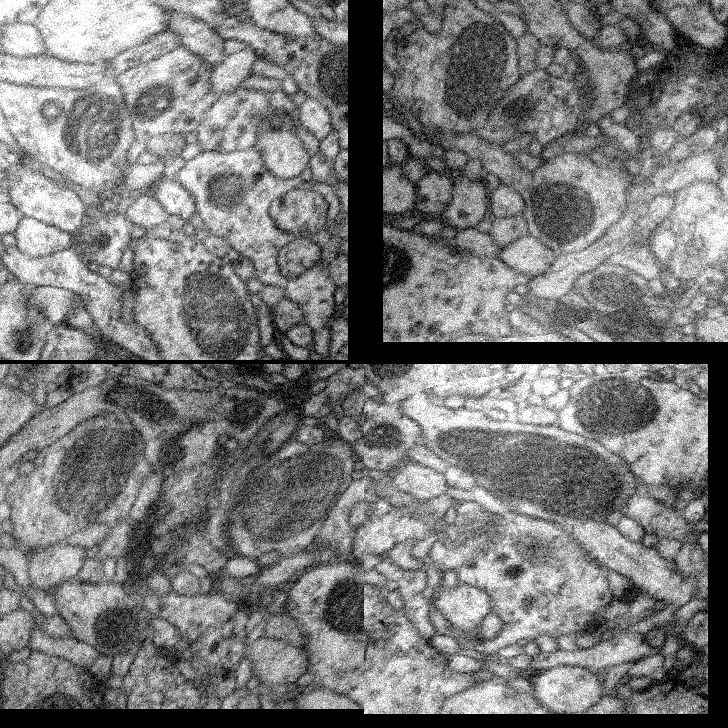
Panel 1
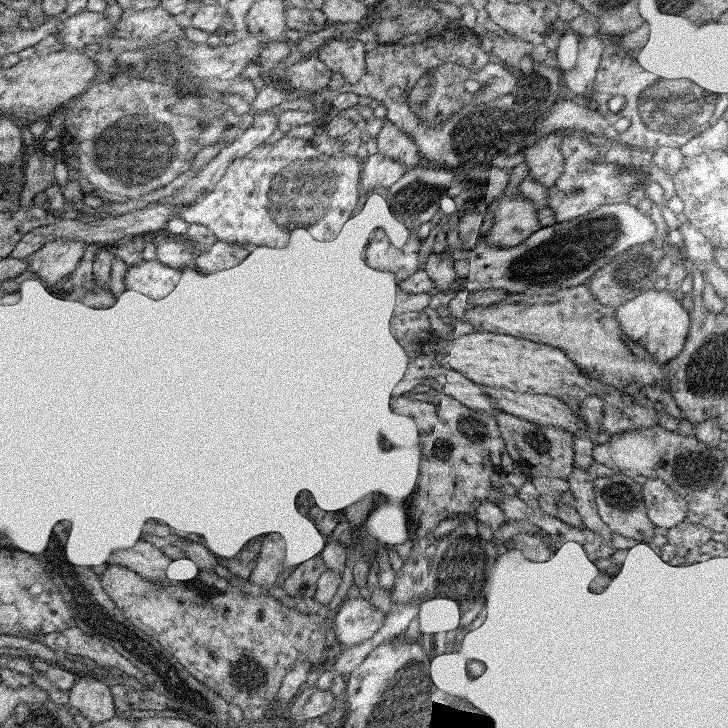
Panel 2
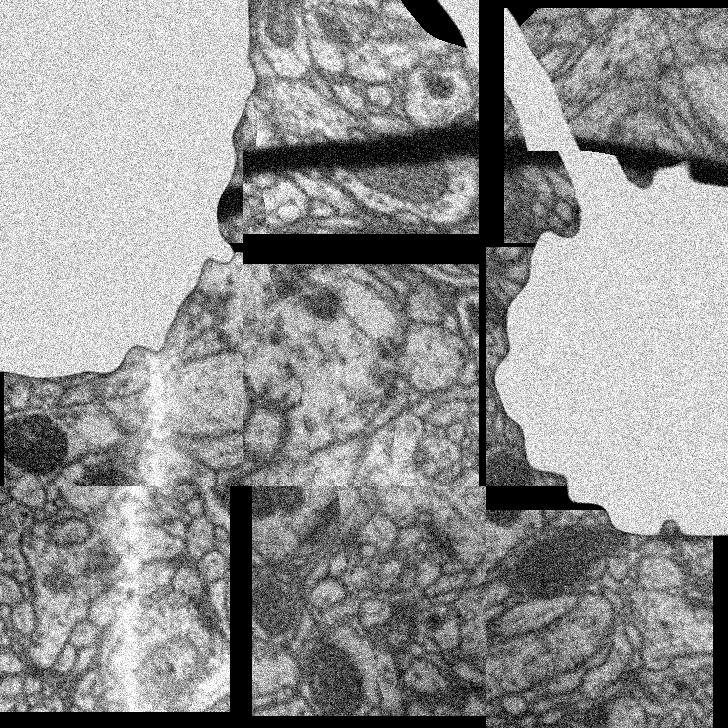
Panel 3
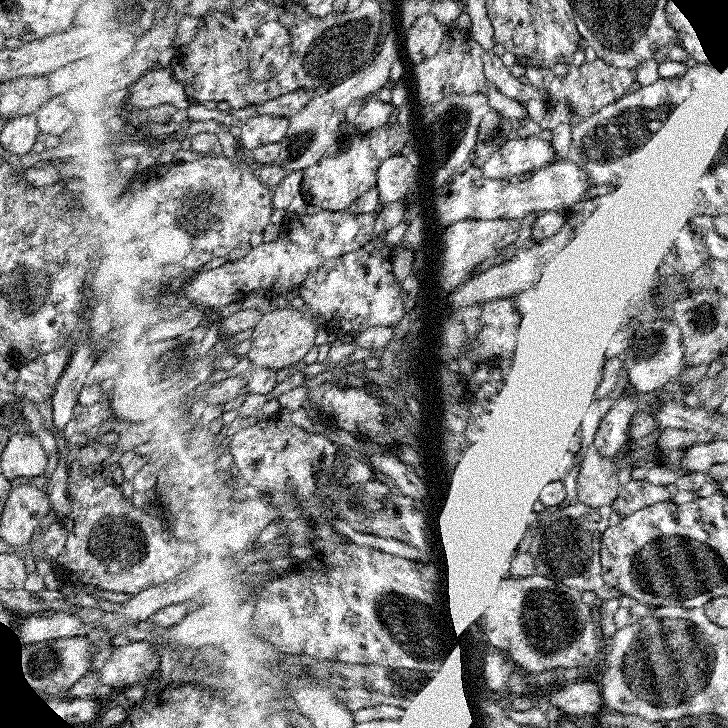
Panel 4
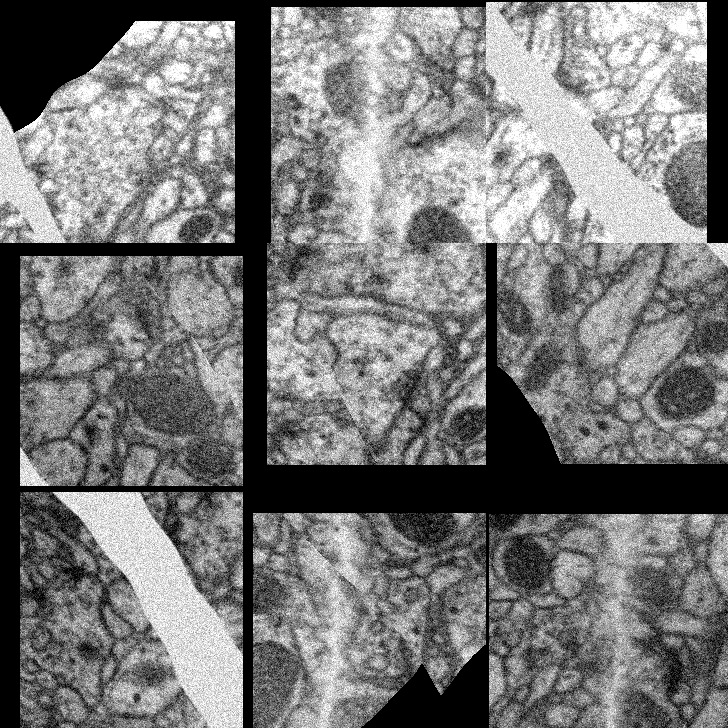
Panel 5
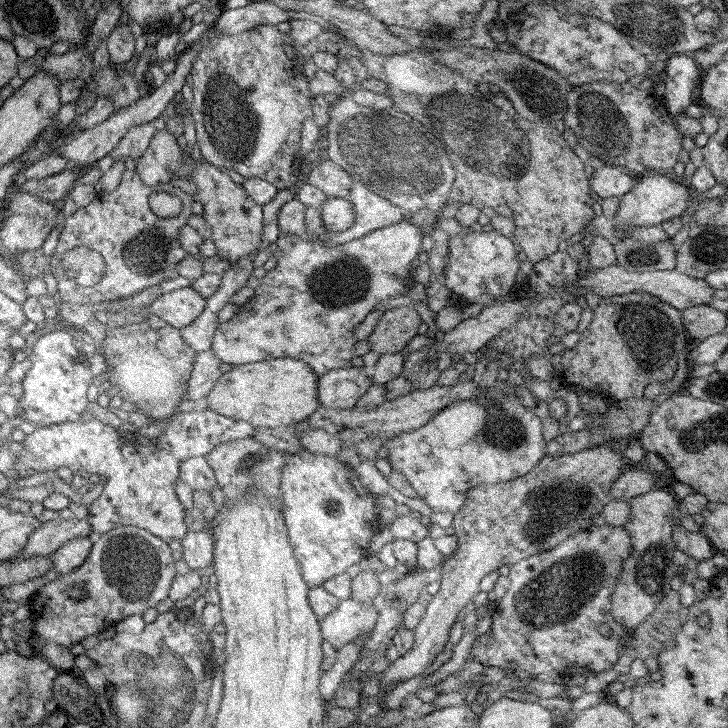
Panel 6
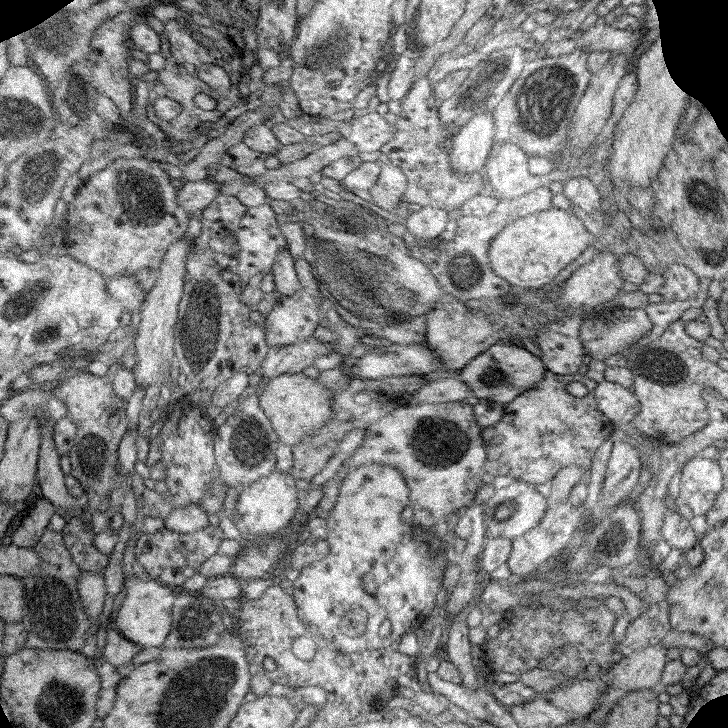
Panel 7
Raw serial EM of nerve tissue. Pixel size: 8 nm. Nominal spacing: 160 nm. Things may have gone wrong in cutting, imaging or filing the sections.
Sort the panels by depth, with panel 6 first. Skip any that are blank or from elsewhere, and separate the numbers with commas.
6, 1, 3, 2, 4, 5, 7

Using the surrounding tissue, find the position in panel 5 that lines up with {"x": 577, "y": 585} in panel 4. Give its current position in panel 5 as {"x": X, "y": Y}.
{"x": 295, "y": 605}

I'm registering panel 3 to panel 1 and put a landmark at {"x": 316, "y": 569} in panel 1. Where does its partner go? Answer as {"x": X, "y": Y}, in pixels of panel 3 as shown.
{"x": 359, "y": 227}

